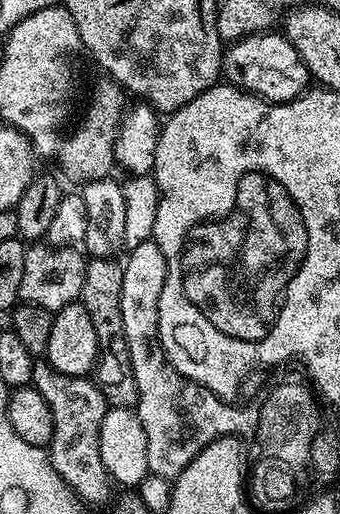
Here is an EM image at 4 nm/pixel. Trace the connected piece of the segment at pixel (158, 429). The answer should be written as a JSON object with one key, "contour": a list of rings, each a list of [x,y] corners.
{"contour":[[[149,240],[138,244],[138,248],[128,250],[126,256],[128,259],[123,259],[122,265],[124,268],[124,275],[122,276],[122,328],[126,328],[126,344],[130,348],[130,364],[134,368],[134,380],[138,384],[138,400],[134,407],[134,411],[138,416],[138,420],[142,422],[142,427],[146,432],[146,451],[147,459],[149,460],[148,473],[152,478],[168,478],[168,480],[175,480],[180,473],[188,467],[190,460],[194,460],[194,456],[198,456],[198,452],[202,452],[202,448],[206,448],[214,440],[219,438],[232,438],[236,434],[248,434],[248,436],[255,435],[256,425],[259,422],[259,416],[256,412],[251,414],[243,414],[238,407],[232,406],[231,401],[219,398],[214,392],[204,389],[194,380],[190,380],[186,376],[182,376],[175,370],[171,364],[168,363],[168,357],[164,355],[164,349],[160,346],[160,333],[158,332],[158,300],[162,296],[162,288],[166,284],[166,256],[162,256],[162,248],[158,248],[155,240]]]}

